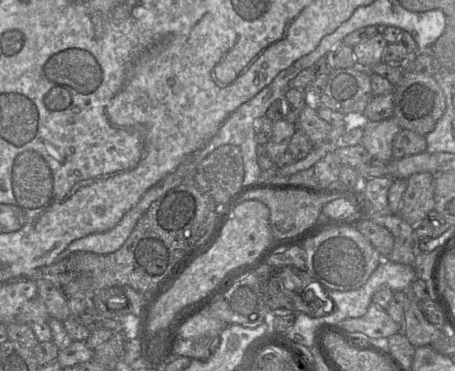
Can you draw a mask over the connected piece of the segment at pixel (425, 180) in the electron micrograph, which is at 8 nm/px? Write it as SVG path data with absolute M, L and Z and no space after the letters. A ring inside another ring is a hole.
M424 172L410 176L397 215L411 226L419 224L435 208L434 176Z

